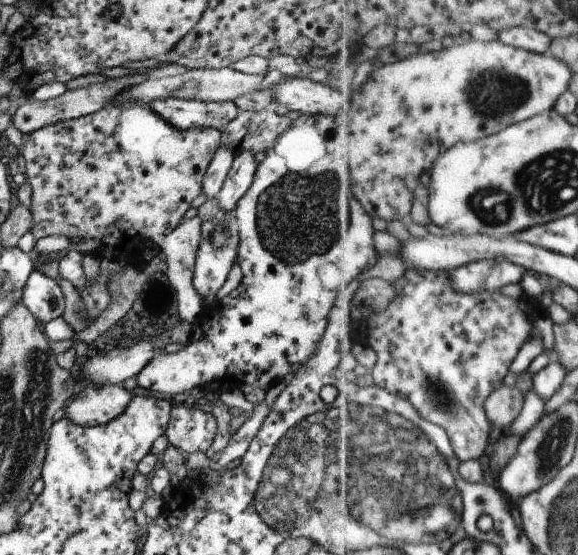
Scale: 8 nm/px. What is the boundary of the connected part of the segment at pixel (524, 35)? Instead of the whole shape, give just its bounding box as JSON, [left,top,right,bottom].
[498,26,554,54]

